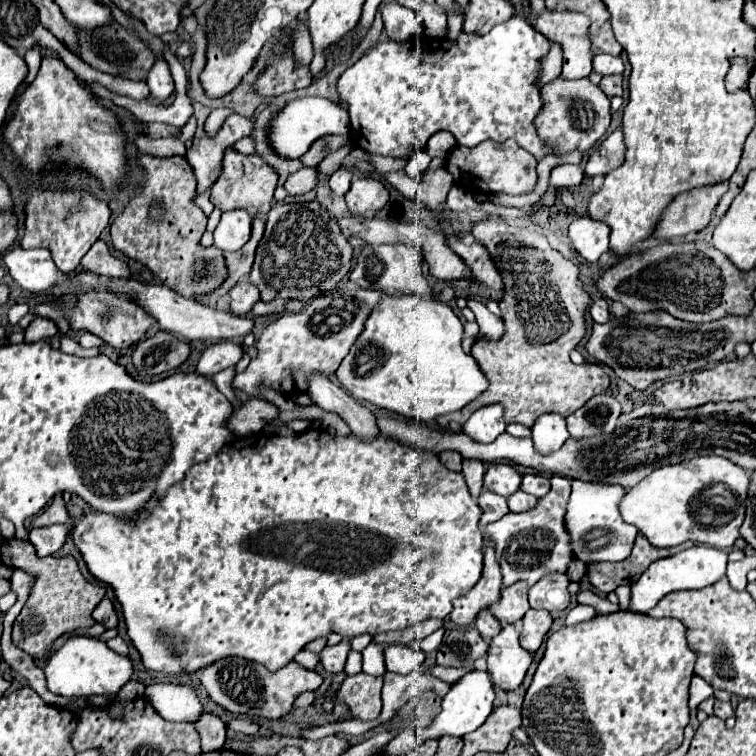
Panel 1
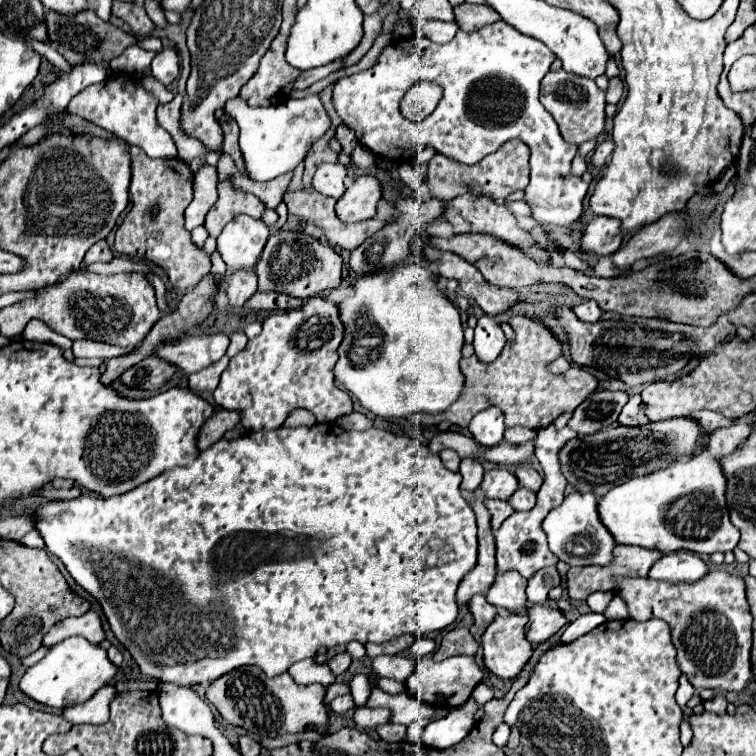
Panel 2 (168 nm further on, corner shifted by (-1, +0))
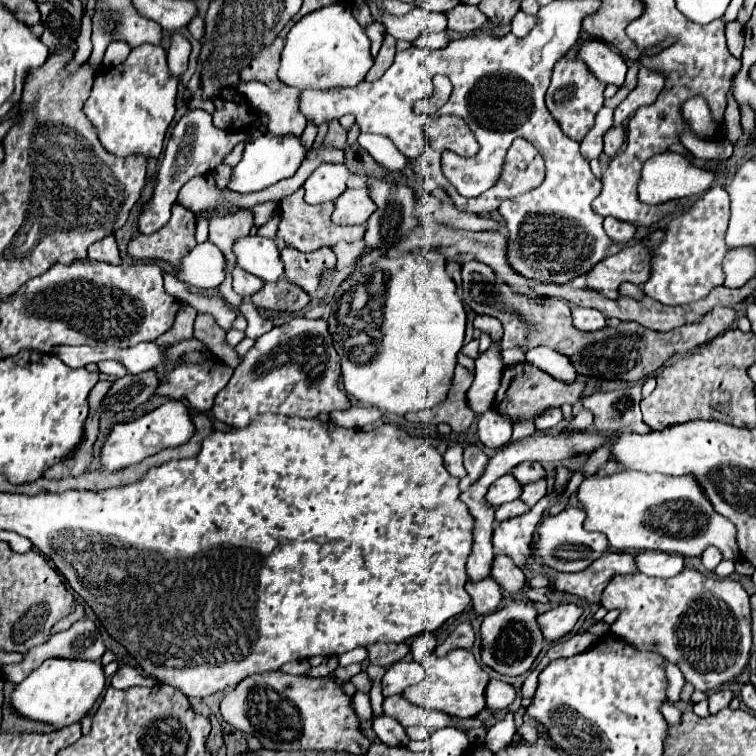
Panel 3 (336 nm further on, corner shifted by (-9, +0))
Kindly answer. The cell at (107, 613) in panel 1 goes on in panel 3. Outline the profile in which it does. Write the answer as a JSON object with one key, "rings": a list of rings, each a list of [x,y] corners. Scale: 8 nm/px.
{"rings":[[[78,620],[70,630],[54,634],[46,644],[30,648],[24,660],[18,664],[2,666],[2,674],[8,682],[20,684],[32,670],[36,670],[44,660],[68,658],[68,660],[100,660],[106,646],[92,620]]]}

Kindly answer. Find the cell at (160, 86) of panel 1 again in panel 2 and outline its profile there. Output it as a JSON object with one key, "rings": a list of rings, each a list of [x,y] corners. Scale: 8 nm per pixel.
{"rings":[[[164,48],[162,52],[158,52],[156,58],[152,60],[150,72],[152,72],[152,76],[154,76],[158,82],[162,82],[164,86],[172,84],[172,82],[178,78],[178,72],[180,72],[180,60],[178,60],[176,50]]]}

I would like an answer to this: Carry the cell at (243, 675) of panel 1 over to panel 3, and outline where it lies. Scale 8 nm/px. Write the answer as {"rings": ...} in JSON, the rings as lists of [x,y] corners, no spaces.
{"rings":[[[282,672],[254,674],[230,690],[220,704],[222,718],[244,734],[252,734],[268,750],[332,750],[368,752],[370,740],[360,732],[360,720],[342,686],[326,678],[290,676]]]}

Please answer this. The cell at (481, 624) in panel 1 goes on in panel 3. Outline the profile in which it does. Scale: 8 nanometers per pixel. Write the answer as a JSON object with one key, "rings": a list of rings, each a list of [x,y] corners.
{"rings":[[[486,576],[480,582],[466,582],[466,592],[472,596],[472,604],[474,610],[478,614],[490,614],[498,608],[502,594],[500,594],[500,586],[496,584],[496,580],[492,580],[492,576]]]}

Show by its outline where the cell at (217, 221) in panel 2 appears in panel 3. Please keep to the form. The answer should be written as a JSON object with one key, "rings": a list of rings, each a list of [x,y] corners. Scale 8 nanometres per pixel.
{"rings":[[[240,210],[236,214],[216,216],[210,220],[208,240],[222,250],[230,268],[236,266],[236,254],[232,252],[232,246],[238,238],[248,236],[250,228],[252,228],[252,212],[250,210]]]}

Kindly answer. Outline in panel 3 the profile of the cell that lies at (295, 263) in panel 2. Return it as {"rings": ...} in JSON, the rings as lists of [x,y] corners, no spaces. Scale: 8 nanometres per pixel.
{"rings":[[[288,246],[282,250],[282,262],[286,268],[284,276],[312,294],[320,286],[322,274],[336,266],[336,256],[330,248],[320,248],[316,252],[304,254]]]}

